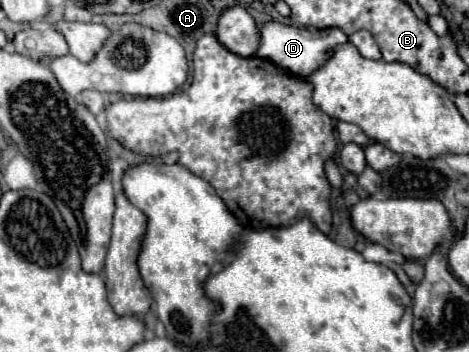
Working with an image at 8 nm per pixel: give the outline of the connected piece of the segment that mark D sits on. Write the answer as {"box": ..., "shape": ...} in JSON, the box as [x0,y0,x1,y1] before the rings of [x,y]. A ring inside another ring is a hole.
{"box":[257,21,347,77],"shape":[[[269,21],[269,23],[261,25],[261,45],[259,45],[257,55],[263,59],[269,59],[271,63],[279,65],[281,69],[307,77],[307,75],[315,73],[319,67],[323,67],[327,63],[327,59],[333,55],[333,49],[343,43],[347,43],[347,35],[337,27],[311,31],[305,27],[281,25],[277,21]]]}

